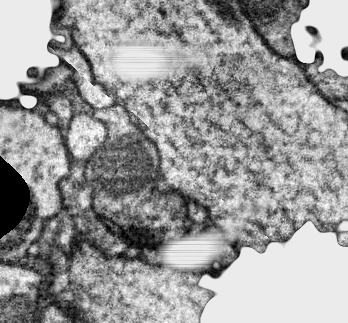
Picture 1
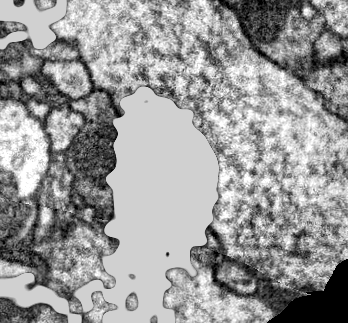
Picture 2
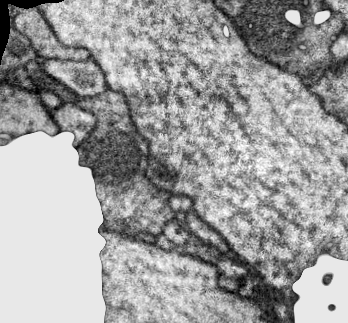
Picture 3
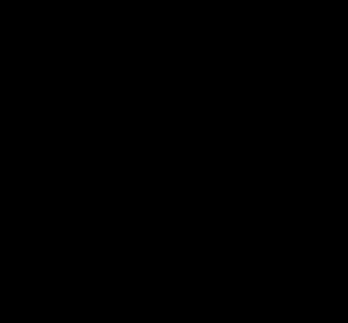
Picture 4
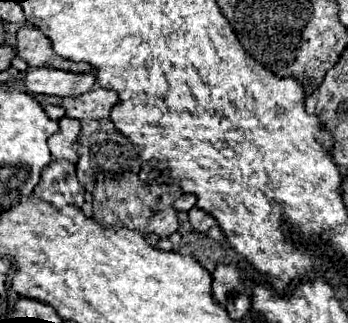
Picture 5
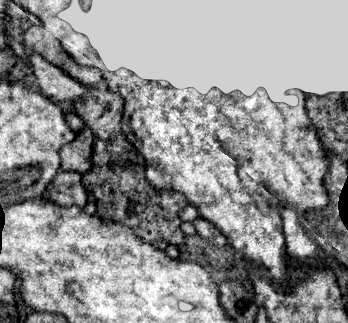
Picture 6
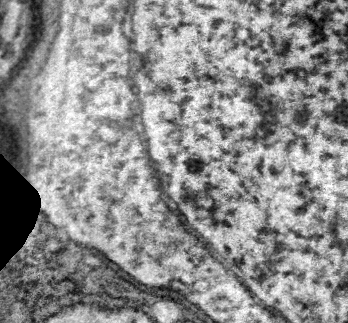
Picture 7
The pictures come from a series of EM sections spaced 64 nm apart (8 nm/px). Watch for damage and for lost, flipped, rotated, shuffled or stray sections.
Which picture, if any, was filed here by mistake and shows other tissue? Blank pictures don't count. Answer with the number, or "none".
7

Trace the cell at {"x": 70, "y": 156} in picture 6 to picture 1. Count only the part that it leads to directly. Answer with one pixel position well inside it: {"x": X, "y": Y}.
{"x": 86, "y": 135}

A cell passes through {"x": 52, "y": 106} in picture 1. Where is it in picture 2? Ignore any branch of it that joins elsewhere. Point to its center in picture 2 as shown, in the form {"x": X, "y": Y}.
{"x": 32, "y": 87}

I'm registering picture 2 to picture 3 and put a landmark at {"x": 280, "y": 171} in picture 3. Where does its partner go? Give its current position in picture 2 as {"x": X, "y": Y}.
{"x": 272, "y": 173}

